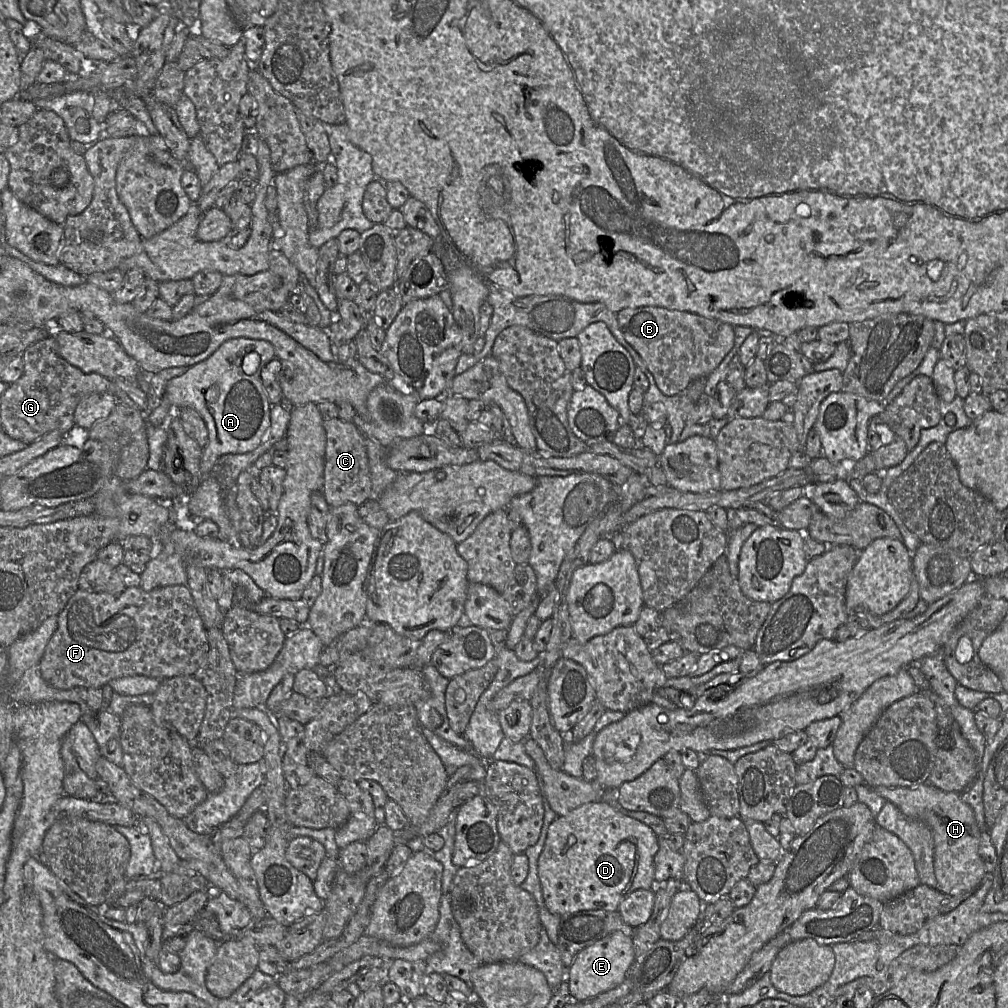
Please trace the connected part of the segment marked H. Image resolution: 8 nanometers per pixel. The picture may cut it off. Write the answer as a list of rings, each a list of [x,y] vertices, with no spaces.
[[[926,783],[915,787],[873,788],[886,801],[893,803],[906,817],[921,821],[928,826],[934,839],[934,873],[937,890],[945,894],[973,892],[989,871],[979,855],[981,829],[976,823],[972,808],[959,792],[945,792]]]

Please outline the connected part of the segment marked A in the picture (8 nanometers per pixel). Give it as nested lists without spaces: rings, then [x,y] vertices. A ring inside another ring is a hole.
[[[234,338],[225,341],[207,359],[168,381],[165,398],[176,410],[194,409],[204,420],[209,442],[203,456],[223,456],[246,453],[256,449],[265,440],[271,426],[271,406],[265,391],[261,372],[275,358],[275,349],[265,340]],[[257,353],[260,364],[257,371],[248,375],[242,368],[245,355]]]

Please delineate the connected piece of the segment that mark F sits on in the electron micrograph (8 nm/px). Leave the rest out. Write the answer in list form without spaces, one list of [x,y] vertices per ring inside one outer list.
[[[172,585],[144,591],[126,587],[120,594],[95,593],[78,589],[57,615],[58,625],[40,662],[41,677],[59,690],[100,687],[113,679],[143,675],[164,680],[193,675],[204,663],[209,643],[206,628],[187,585]]]

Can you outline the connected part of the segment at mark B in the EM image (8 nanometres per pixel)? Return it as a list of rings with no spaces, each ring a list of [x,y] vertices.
[[[662,307],[625,308],[617,313],[625,340],[635,349],[653,374],[659,390],[667,396],[680,395],[693,381],[706,379],[734,346],[734,326],[694,313],[668,310]]]

